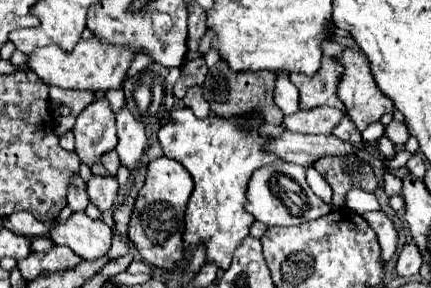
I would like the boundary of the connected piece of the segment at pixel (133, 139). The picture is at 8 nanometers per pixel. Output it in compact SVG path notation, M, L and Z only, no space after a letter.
M123 106L117 112L117 136L119 136L119 144L115 150L121 162L129 170L135 170L141 162L143 152L147 150L147 134L145 134L145 126L129 112L127 106Z

